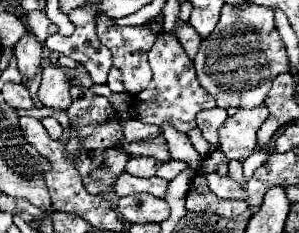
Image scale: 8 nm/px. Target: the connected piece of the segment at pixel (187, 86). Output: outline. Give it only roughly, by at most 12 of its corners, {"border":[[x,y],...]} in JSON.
{"border":[[176,35],[150,49],[154,77],[132,99],[138,119],[188,133],[216,107]]}

